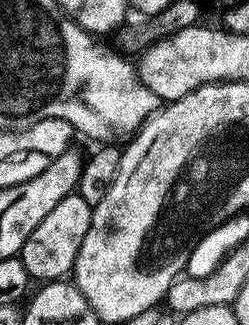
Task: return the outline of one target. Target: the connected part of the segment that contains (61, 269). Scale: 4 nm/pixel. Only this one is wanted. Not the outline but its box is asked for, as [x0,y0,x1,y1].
[18,194,93,282]

